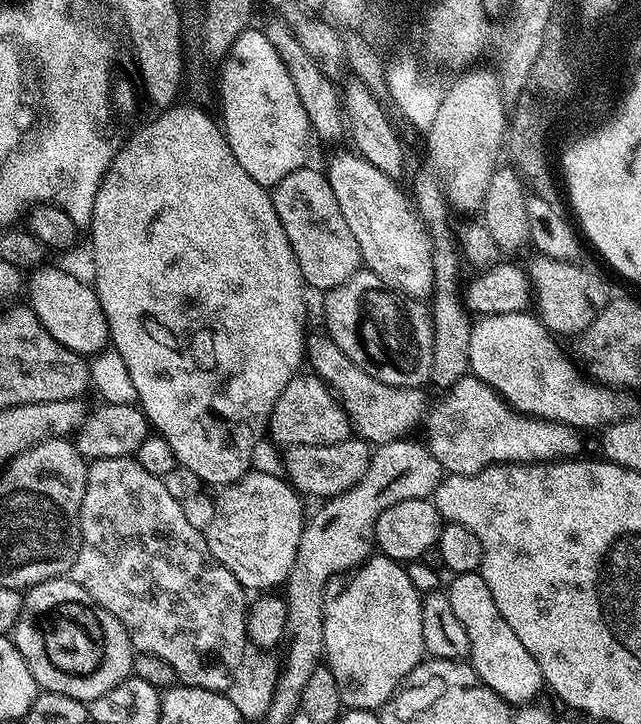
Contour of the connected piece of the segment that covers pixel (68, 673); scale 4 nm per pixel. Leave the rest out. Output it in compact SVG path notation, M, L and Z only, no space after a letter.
M70 578L47 580L27 589L22 614L10 638L18 646L22 658L26 658L26 666L30 666L30 674L34 674L37 685L45 692L70 694L70 698L87 702L106 694L106 690L118 686L118 682L132 675L134 649L122 622L92 603L90 594Z

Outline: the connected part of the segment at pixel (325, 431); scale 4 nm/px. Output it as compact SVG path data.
M297 374L282 390L278 402L274 402L272 417L268 419L267 431L283 446L309 444L326 446L340 444L353 435L354 429L347 409L336 392L315 374Z

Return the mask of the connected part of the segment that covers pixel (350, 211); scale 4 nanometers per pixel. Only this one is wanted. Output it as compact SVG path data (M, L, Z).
M340 154L334 157L326 175L346 224L353 231L361 256L361 263L387 287L394 287L412 299L424 300L431 297L433 290L433 241L419 213L412 207L393 177L366 162L359 154Z

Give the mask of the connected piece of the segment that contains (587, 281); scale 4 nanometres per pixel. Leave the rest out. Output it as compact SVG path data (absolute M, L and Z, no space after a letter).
M537 259L537 264L527 265L526 271L532 277L534 308L538 319L557 337L579 337L598 318L608 304L608 284L596 272L579 268L579 263L563 264L560 260Z

